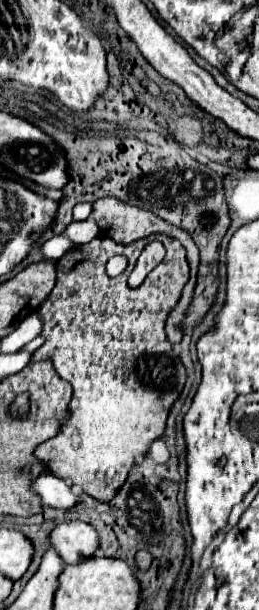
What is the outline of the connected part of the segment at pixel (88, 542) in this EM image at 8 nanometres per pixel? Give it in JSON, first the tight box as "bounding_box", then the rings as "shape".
{"bounding_box":[51,522,99,564],"shape":[[[85,522],[59,524],[51,532],[51,544],[65,564],[79,564],[83,558],[91,558],[99,548],[99,534]]]}

